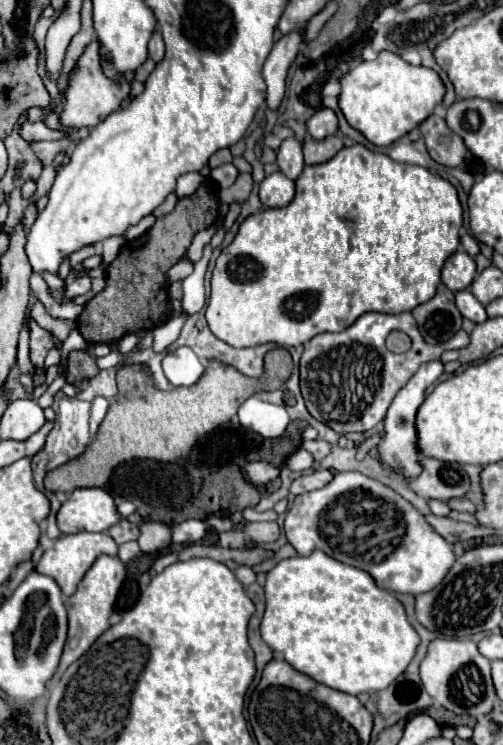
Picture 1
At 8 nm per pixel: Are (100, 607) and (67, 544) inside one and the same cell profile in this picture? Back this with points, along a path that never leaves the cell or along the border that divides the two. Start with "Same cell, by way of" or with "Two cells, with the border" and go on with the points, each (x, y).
Two cells, with the border (65, 598), (71, 597), (76, 592), (82, 577), (84, 577), (92, 563), (100, 555), (117, 556)

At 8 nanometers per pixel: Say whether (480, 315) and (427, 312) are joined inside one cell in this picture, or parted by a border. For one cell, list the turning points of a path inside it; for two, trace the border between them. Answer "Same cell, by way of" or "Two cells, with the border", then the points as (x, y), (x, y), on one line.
Two cells, with the border (454, 292), (456, 307), (458, 308), (458, 311), (460, 311), (464, 319)

